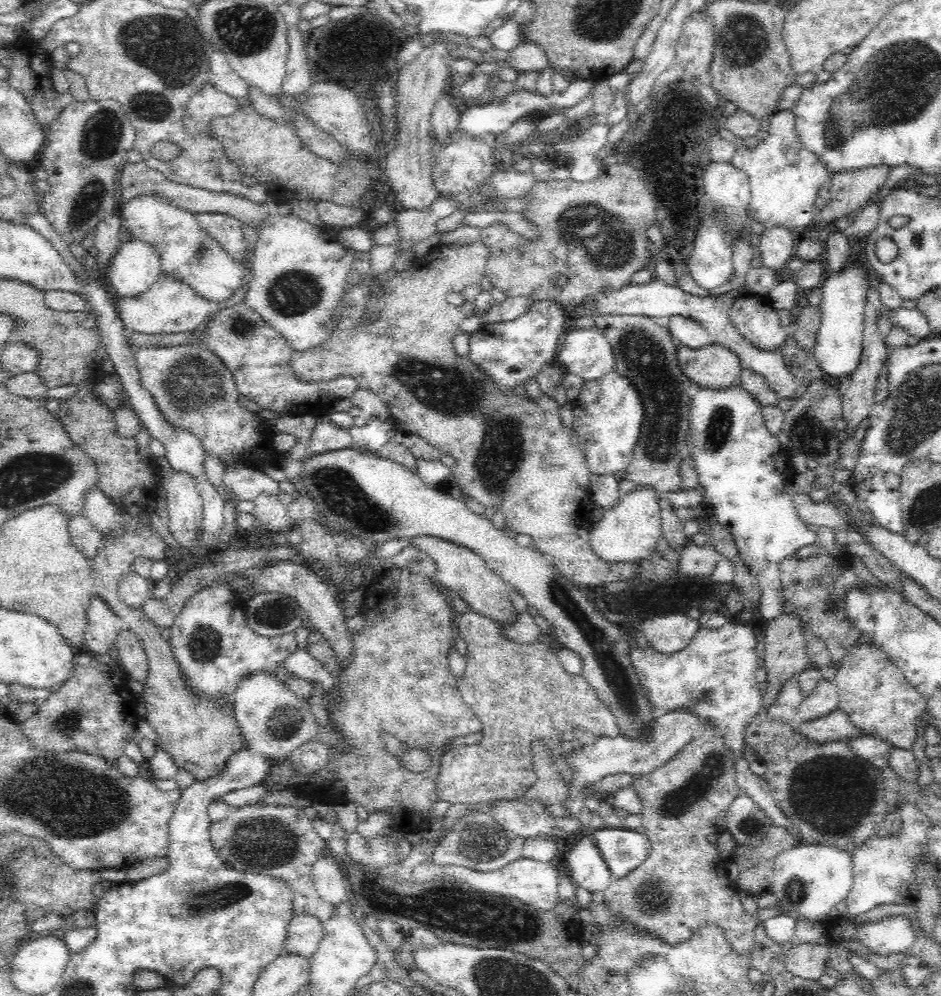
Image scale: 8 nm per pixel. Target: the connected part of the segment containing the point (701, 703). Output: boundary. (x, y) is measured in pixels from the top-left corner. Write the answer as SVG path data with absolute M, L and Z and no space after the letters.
M735 620L722 628L700 627L686 650L664 655L641 643L633 645L630 656L636 676L646 689L648 701L656 709L656 712L660 714L672 709L692 709L702 719L709 720L724 735L727 747L734 753L737 785L740 791L748 795L756 803L756 806L764 811L774 826L788 829L793 826L793 822L780 810L763 777L756 776L748 767L749 762L744 758L744 750L747 746L742 734L746 724L759 714L762 699L762 692L758 689L759 682L756 680L757 668L761 662L761 644L757 641L757 635L757 631L752 626L747 625L746 622L740 623Z

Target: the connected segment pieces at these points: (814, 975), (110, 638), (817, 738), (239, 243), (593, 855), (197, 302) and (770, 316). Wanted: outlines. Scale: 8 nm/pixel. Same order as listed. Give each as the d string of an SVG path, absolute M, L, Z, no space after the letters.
M802 943L785 951L785 967L790 974L819 980L829 964L830 945Z
M92 594L83 637L83 650L105 659L105 653L115 644L117 635L128 626L120 619L102 597Z
M842 710L807 723L796 723L797 731L814 742L834 742L857 739L869 734L854 726L850 717Z
M219 212L196 213L196 220L209 238L216 240L216 243L220 244L234 260L242 263L246 244L243 234L244 224L241 220Z
M593 836L583 837L566 855L563 860L571 883L576 887L586 888L593 893L603 891L612 884L614 878Z
M164 272L148 290L138 296L119 298L116 305L124 330L134 330L149 335L193 330L206 318L222 310L225 303L214 303L202 298L195 288Z
M755 293L735 300L729 317L739 334L762 350L777 350L788 335L768 295Z

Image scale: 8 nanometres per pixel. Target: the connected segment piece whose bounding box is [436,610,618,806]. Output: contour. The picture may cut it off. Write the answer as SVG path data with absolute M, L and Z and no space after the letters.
M467 611L466 613L460 614L457 618L458 622L458 636L460 640L468 645L467 653L465 654L465 659L467 662L466 670L464 671L464 676L458 681L458 688L464 704L468 706L478 719L481 720L481 731L483 734L483 739L478 744L467 744L462 746L457 746L446 753L443 753L441 758L441 765L439 766L438 776L436 776L436 797L439 800L444 800L444 802L449 802L450 806L452 804L484 804L484 803L494 803L500 799L506 800L517 800L522 797L523 794L536 782L537 774L533 771L533 754L531 751L531 743L534 740L541 740L545 742L551 749L551 758L553 758L555 767L558 769L559 774L561 774L568 783L570 783L570 771L566 767L566 763L560 759L560 749L558 745L560 744L561 738L560 734L562 732L572 732L573 728L582 728L583 730L588 730L592 732L595 736L618 736L618 725L614 721L613 714L606 706L602 705L602 702L596 697L594 689L584 681L582 675L572 675L564 670L564 667L559 661L558 655L552 651L544 642L536 641L532 644L519 644L513 640L508 639L504 634L502 634L503 628L512 626L516 620L511 620L510 623L498 623L496 620L492 620L487 616L482 616L473 611Z

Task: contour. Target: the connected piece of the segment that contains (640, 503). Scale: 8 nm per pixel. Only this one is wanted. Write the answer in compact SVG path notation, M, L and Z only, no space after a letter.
M640 486L632 492L621 494L618 502L612 508L605 509L603 516L596 520L592 530L589 532L591 547L596 551L596 555L600 559L610 561L610 563L618 562L635 562L640 561L655 551L656 544L660 540L661 533L661 509L663 502L656 495L656 490L651 486Z

